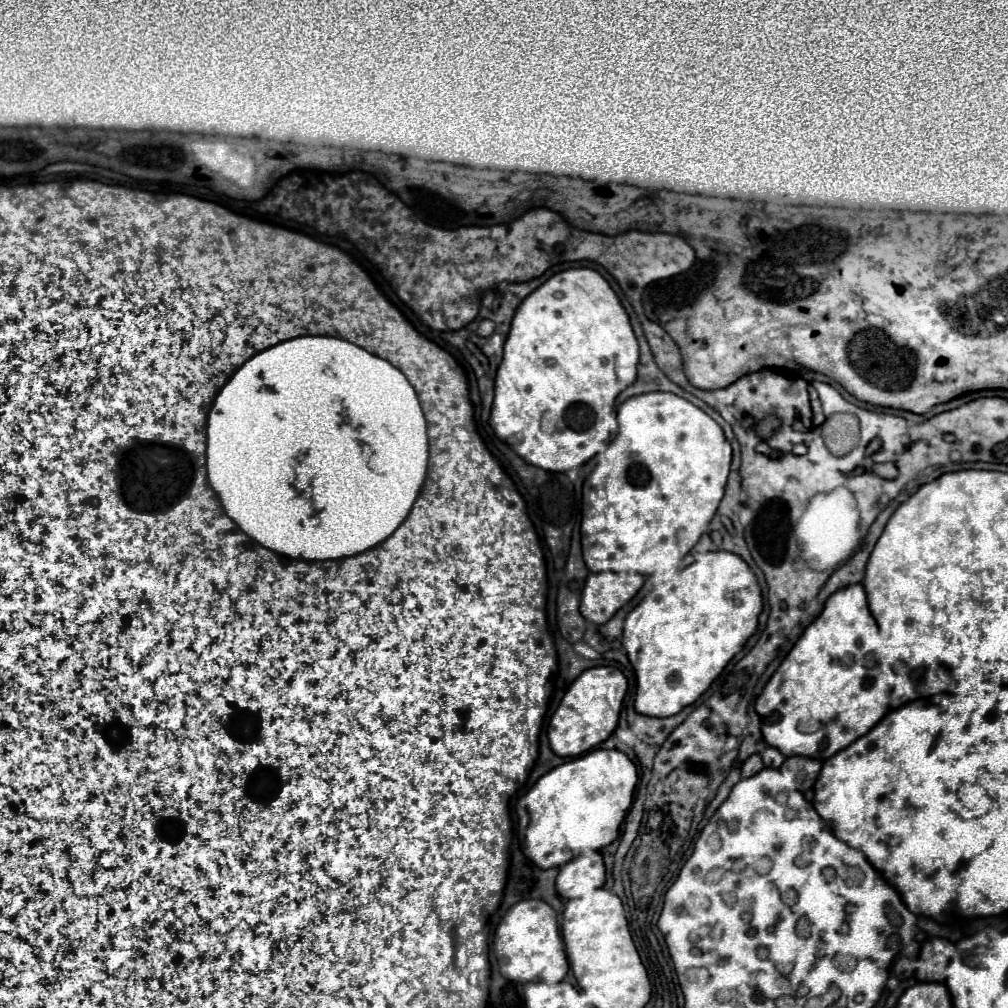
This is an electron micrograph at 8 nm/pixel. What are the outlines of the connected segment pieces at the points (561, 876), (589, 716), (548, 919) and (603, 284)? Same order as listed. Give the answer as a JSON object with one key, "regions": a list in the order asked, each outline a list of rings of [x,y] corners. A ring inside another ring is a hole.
{"regions":[[[[598,851],[584,853],[560,867],[560,873],[556,877],[556,891],[562,899],[576,899],[588,891],[600,889],[604,885],[604,879],[606,869],[602,855]]],[[[592,667],[586,669],[566,691],[560,707],[550,719],[548,739],[550,747],[560,757],[578,757],[600,743],[604,743],[618,725],[618,715],[626,695],[628,683],[622,671],[616,667]]],[[[524,899],[506,911],[494,931],[494,953],[500,973],[514,983],[558,983],[568,973],[568,959],[558,931],[556,911],[540,899]]],[[[588,267],[560,271],[560,273],[552,275],[544,285],[540,285],[534,293],[530,293],[520,303],[520,307],[512,319],[512,329],[510,329],[508,339],[504,343],[502,363],[500,363],[496,377],[494,377],[495,388],[490,425],[496,431],[496,435],[510,449],[514,449],[526,463],[546,469],[546,471],[558,471],[558,473],[576,469],[576,467],[584,465],[590,457],[594,457],[606,441],[612,441],[616,437],[616,433],[618,433],[618,421],[616,421],[618,407],[614,409],[614,403],[616,403],[616,397],[636,381],[636,367],[638,367],[638,341],[636,341],[636,335],[630,327],[628,315],[626,315],[624,307],[620,305],[618,295],[608,285],[608,281],[598,271],[588,269]]]]}

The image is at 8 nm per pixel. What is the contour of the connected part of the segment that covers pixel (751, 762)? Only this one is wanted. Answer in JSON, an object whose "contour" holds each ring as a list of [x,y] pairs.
{"contour":[[[752,755],[752,757],[748,757],[748,759],[744,761],[744,765],[742,765],[742,777],[752,777],[752,775],[756,775],[756,773],[762,771],[762,769],[764,769],[764,765],[762,765],[760,755]]]}

